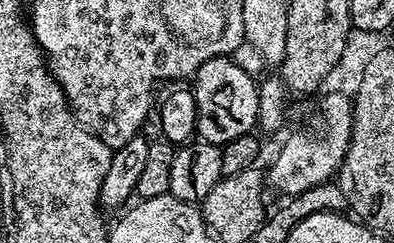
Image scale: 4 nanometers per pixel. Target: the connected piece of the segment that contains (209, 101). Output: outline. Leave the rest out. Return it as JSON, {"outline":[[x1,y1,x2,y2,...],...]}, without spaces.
{"outline":[[230,56,209,59,196,71,193,88,197,99,197,130,202,140,222,147,241,135,252,132,259,119,259,86]]}

